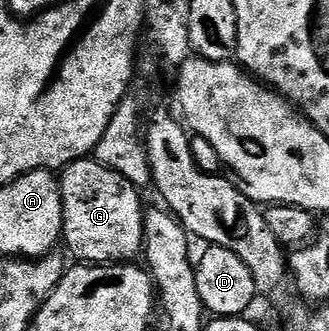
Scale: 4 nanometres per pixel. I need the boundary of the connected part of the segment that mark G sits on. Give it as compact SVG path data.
M90 156L65 167L60 174L60 185L64 246L78 257L75 259L79 263L126 264L142 254L144 205L138 195L139 187Z

